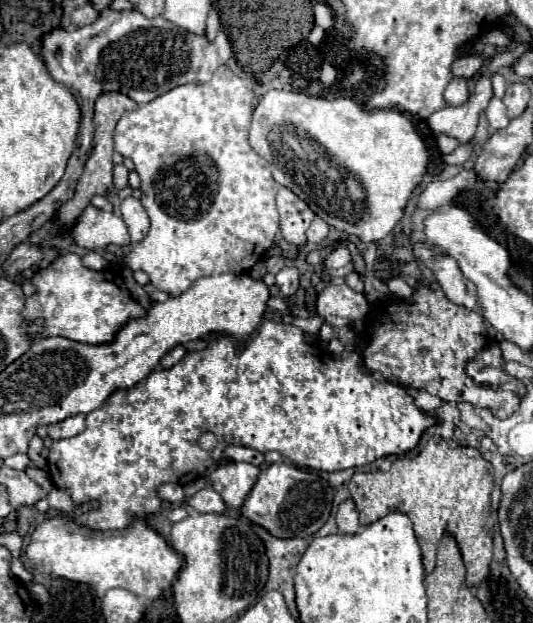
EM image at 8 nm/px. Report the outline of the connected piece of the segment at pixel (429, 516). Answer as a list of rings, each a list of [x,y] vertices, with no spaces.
[[[431,437],[427,447],[417,457],[399,457],[387,473],[375,471],[375,473],[355,473],[349,483],[351,497],[359,511],[359,523],[371,525],[373,521],[385,517],[385,513],[391,513],[393,509],[407,513],[413,521],[417,541],[421,543],[423,551],[423,565],[425,571],[431,573],[436,563],[437,541],[443,537],[443,533],[451,533],[457,539],[457,545],[461,549],[465,567],[467,567],[467,585],[473,587],[481,583],[490,573],[490,564],[493,557],[493,538],[485,533],[485,521],[491,511],[491,489],[493,489],[493,465],[483,459],[479,449],[475,447],[449,447],[445,439]]]

